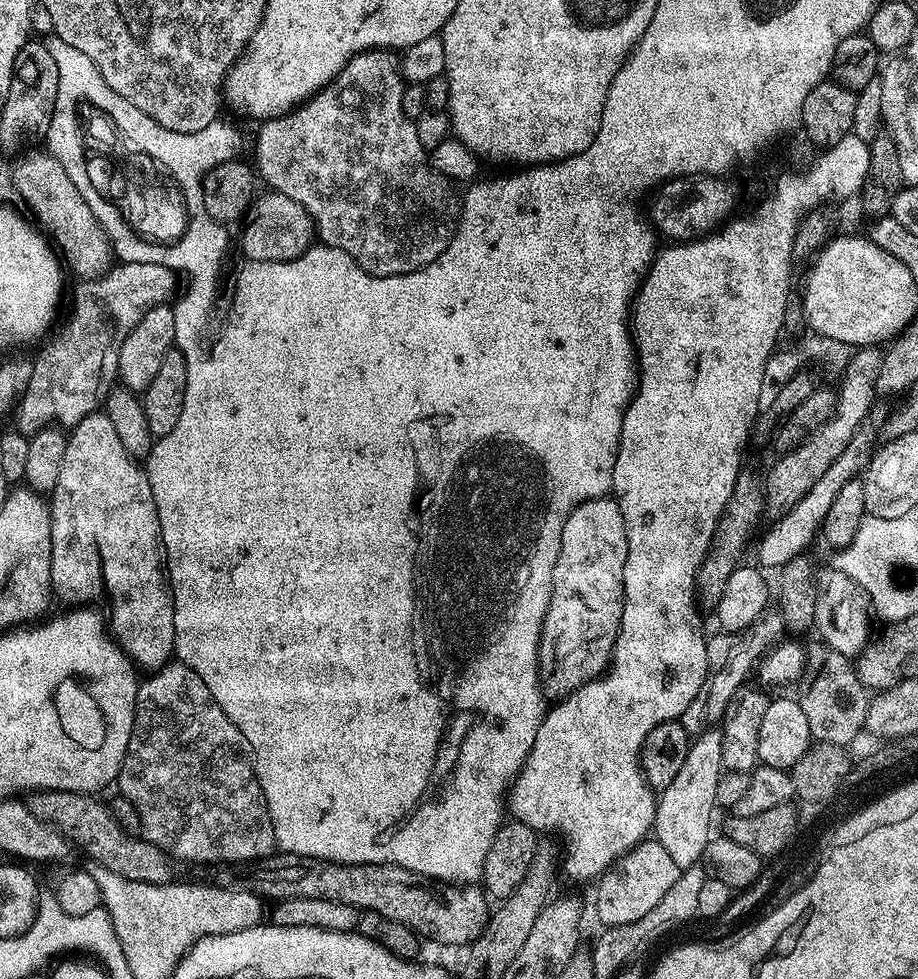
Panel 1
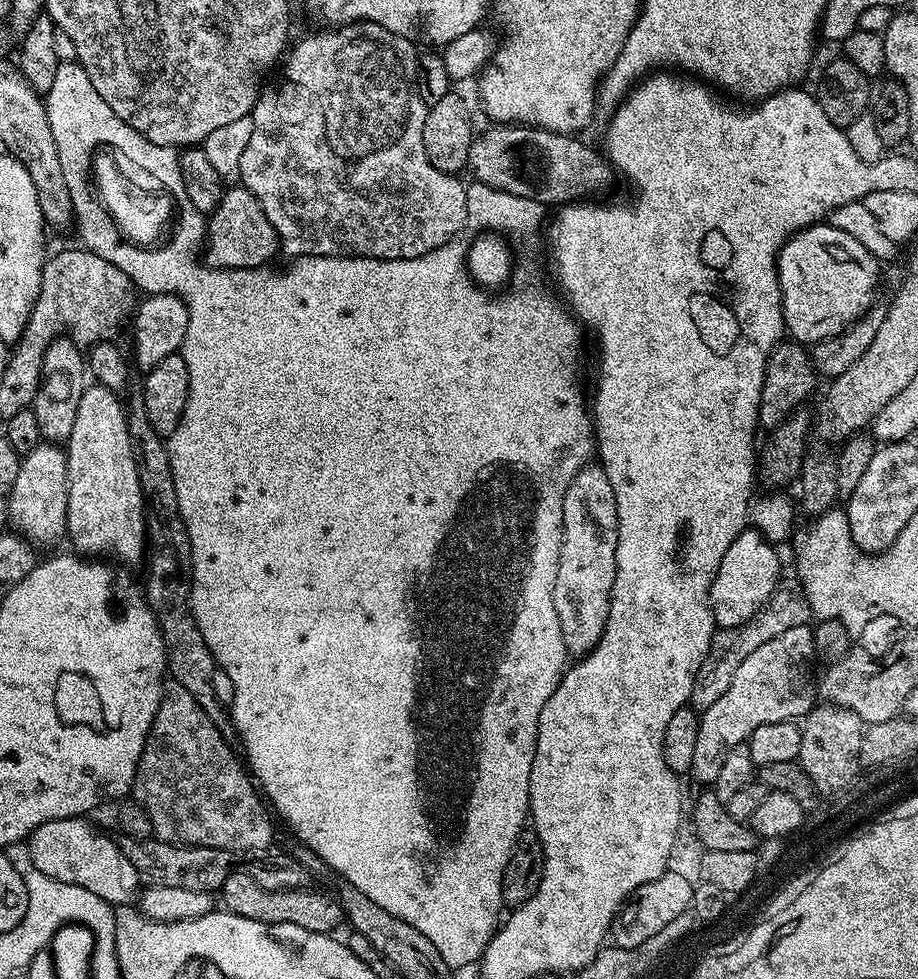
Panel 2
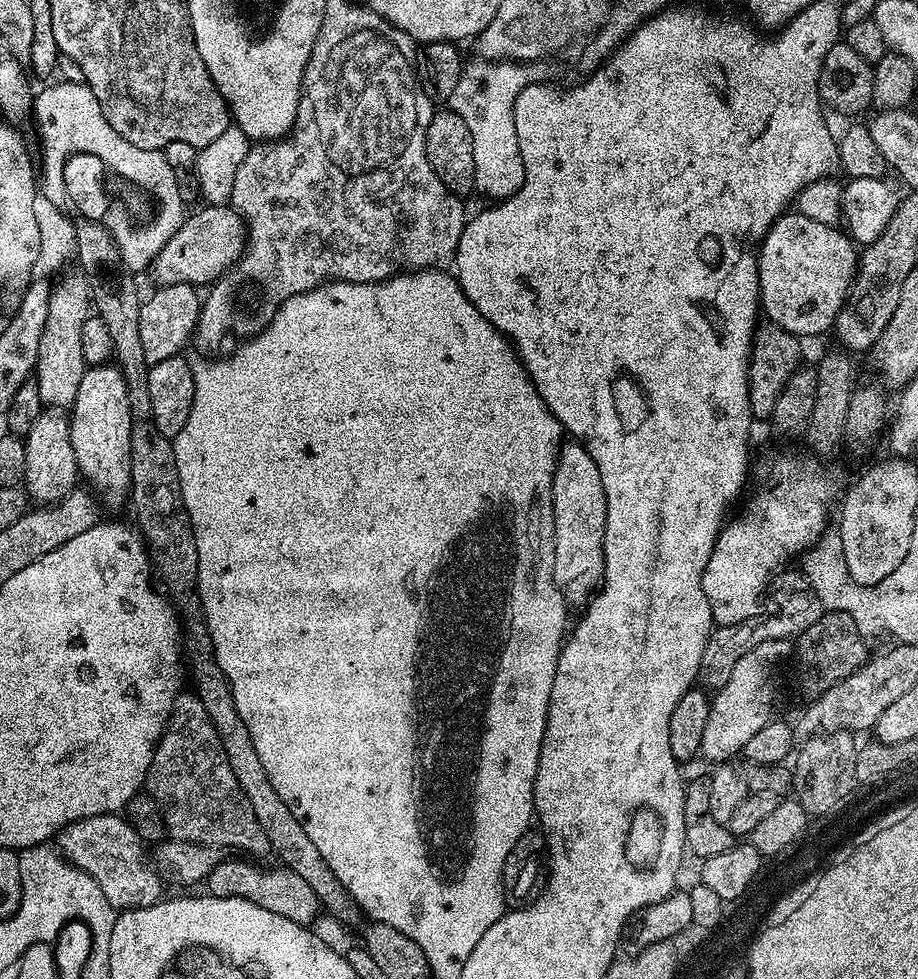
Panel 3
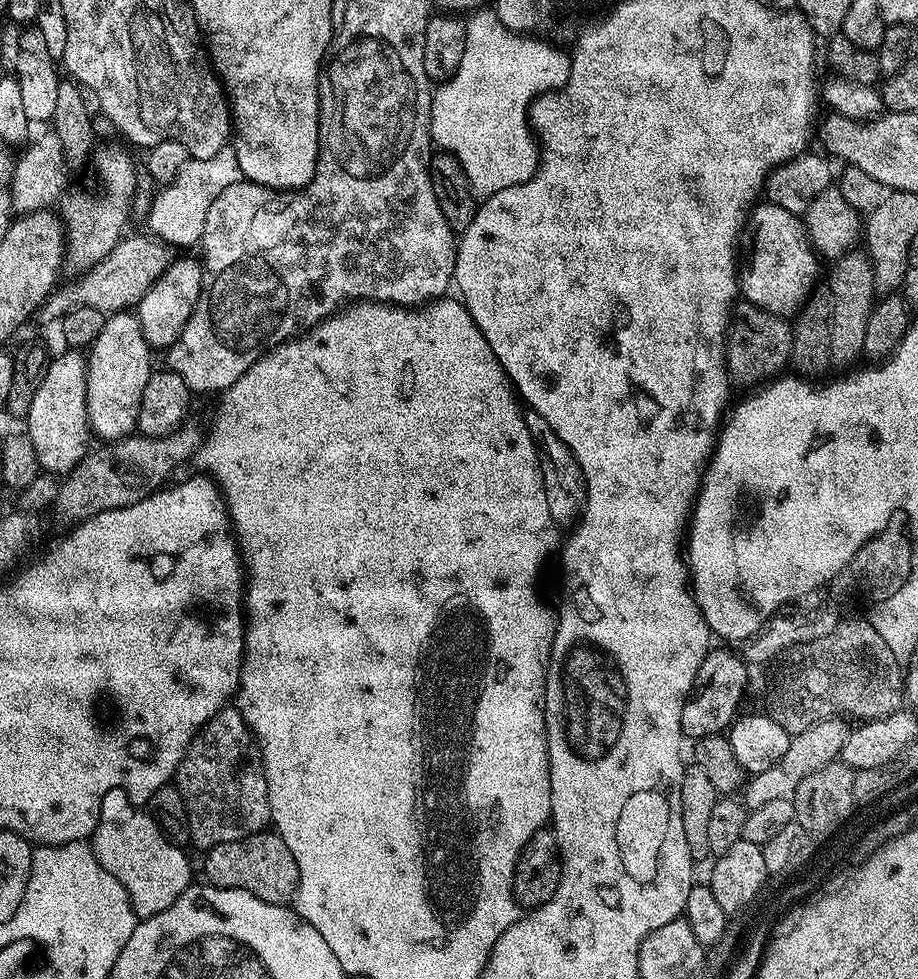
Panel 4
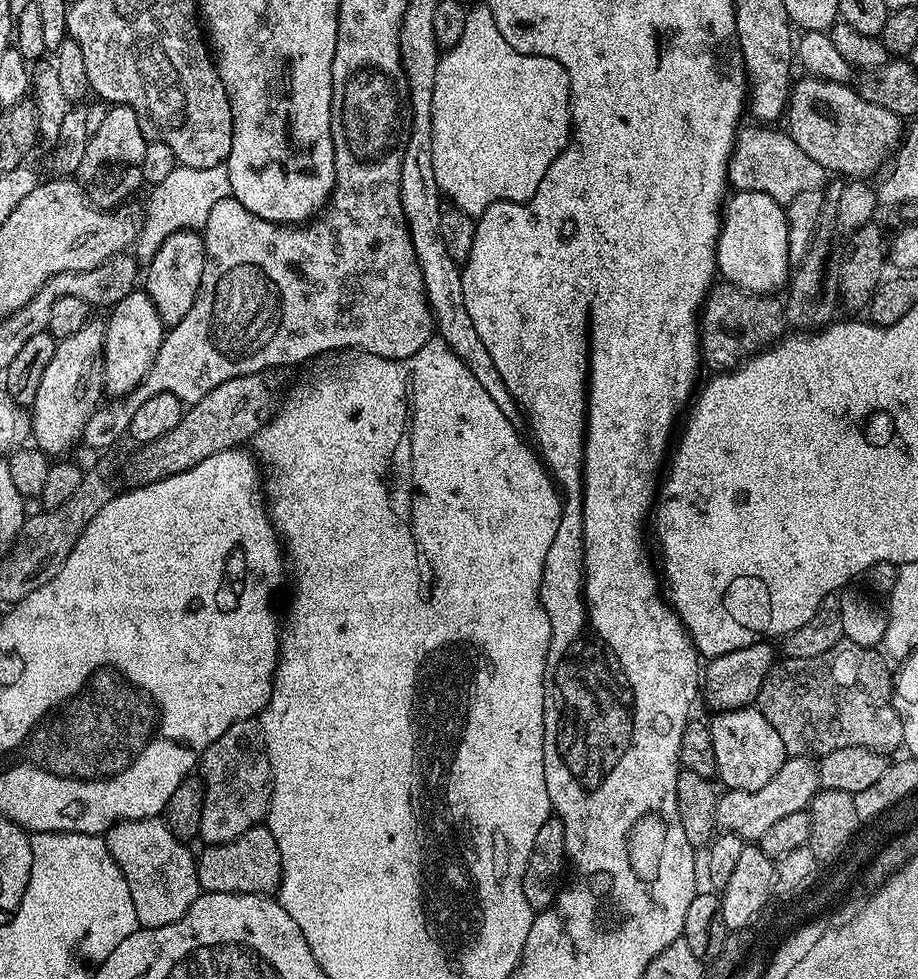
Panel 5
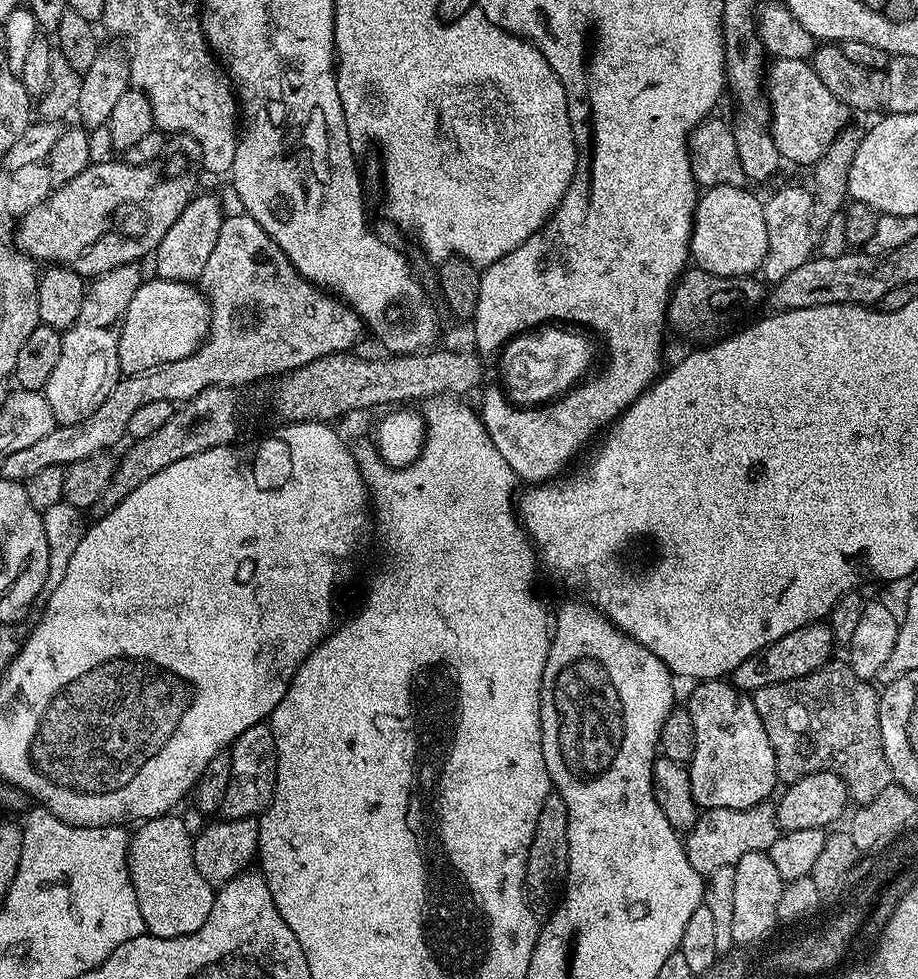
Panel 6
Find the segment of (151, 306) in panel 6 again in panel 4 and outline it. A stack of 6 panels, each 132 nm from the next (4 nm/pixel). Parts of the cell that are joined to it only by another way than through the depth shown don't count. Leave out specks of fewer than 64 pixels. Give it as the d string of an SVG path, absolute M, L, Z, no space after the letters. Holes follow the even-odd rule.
M131 311L118 312L109 315L102 326L102 334L87 349L86 363L86 410L88 411L88 423L91 431L96 432L104 439L104 442L115 442L133 435L137 431L140 422L140 403L142 402L142 390L146 390L146 382L152 376L153 349L149 348L146 338L140 329L140 321Z

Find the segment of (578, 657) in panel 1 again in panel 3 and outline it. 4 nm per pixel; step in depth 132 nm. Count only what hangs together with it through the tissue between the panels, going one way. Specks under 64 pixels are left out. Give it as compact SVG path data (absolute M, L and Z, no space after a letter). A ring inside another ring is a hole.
M567 442L559 445L556 453L556 469L552 475L552 505L554 506L554 582L560 587L560 593L564 595L564 599L569 605L579 606L587 605L590 597L599 589L604 579L604 527L606 526L606 490L602 490L602 474L598 474L598 466L594 462L594 458L590 458L590 454L579 442Z

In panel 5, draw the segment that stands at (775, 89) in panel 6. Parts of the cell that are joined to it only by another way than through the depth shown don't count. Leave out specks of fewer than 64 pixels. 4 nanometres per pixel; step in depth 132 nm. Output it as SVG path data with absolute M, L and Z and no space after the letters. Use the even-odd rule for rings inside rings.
M805 75L803 79L800 81L797 79L788 93L786 109L788 135L794 138L794 142L798 142L804 153L810 154L810 158L818 162L818 166L824 168L825 173L837 172L838 175L844 176L840 178L868 178L871 172L879 173L889 157L897 151L902 139L901 117L895 116L890 110L882 110L882 106L874 106L874 102L866 102L866 98L862 98L859 91L847 83L820 80L817 76L809 75Z

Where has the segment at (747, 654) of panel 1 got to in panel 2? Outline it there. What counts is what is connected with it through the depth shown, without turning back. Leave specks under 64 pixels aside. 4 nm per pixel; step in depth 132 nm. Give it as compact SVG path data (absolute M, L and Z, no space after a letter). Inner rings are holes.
M781 579L770 594L770 598L762 606L762 610L758 614L754 614L754 618L750 618L750 622L737 628L720 628L712 635L709 656L704 659L694 678L691 707L703 710L714 706L714 702L718 702L718 698L722 698L722 694L726 694L730 681L734 678L738 666L742 666L742 658L746 658L746 654L758 650L758 646L770 642L770 638L778 638L778 634L790 630L790 626L802 626L813 619L810 602L806 598L804 588L799 579L791 579Z

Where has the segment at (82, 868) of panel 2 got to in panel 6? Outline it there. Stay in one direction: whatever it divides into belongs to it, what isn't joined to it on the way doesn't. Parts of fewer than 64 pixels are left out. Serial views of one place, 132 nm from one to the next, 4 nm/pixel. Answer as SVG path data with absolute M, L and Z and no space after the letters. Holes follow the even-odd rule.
M176 814L155 816L153 820L143 821L135 831L131 833L128 842L128 869L134 894L138 898L138 910L142 910L142 922L147 935L178 938L194 934L200 929L202 922L206 922L214 906L216 892L214 886L206 882L202 874L198 874L198 866L194 866L193 833L191 831L188 833L187 826L176 817Z

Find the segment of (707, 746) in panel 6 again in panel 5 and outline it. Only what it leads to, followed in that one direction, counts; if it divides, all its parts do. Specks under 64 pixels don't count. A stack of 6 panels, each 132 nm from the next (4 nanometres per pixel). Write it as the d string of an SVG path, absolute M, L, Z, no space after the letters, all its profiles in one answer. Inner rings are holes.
M755 707L739 708L729 712L717 712L711 717L712 745L716 776L725 789L734 792L757 792L782 770L786 753L778 730L766 722L766 718Z

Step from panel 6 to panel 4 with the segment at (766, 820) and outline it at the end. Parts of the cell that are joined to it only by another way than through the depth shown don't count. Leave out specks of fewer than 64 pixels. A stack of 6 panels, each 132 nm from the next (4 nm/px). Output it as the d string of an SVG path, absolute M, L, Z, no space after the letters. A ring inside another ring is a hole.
M840 718L820 720L816 724L811 724L806 730L795 733L789 739L788 749L786 754L782 754L779 764L770 766L770 770L762 770L755 773L747 781L746 787L742 792L743 799L752 808L757 808L766 802L792 798L796 787L807 775L835 761L839 757L842 746L846 746L846 738L850 731L849 725L846 726L843 722L845 723Z

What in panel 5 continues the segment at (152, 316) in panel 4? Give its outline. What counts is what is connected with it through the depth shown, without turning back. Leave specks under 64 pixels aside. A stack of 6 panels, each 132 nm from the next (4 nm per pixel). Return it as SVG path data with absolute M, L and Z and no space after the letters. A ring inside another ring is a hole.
M182 231L170 234L161 245L153 260L146 266L148 277L143 277L142 288L154 302L165 326L182 322L198 298L198 286L204 269L204 238L199 231Z

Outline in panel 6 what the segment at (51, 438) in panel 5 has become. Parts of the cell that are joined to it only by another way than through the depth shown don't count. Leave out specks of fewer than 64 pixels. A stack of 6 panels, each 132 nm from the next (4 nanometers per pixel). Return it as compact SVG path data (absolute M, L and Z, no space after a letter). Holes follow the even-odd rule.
M123 264L95 277L87 285L82 310L74 326L63 333L58 366L54 366L54 374L50 374L50 382L46 382L43 390L57 425L77 424L90 418L90 414L94 414L94 410L98 410L98 406L110 398L110 390L114 390L122 378L118 362L118 338L126 318L126 306L130 306L130 298L134 298L142 283L138 269L136 264Z

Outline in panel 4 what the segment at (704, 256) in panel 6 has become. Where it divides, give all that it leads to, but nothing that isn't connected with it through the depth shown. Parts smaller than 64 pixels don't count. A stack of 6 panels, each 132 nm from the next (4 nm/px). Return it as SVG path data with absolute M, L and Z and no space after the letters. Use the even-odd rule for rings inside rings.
M760 202L751 209L746 220L746 240L748 236L748 249L743 249L742 263L738 268L738 292L747 303L758 306L775 316L791 317L800 311L807 302L814 288L817 287L816 275L820 272L821 257L813 247L804 221L797 213L782 210L782 206Z

